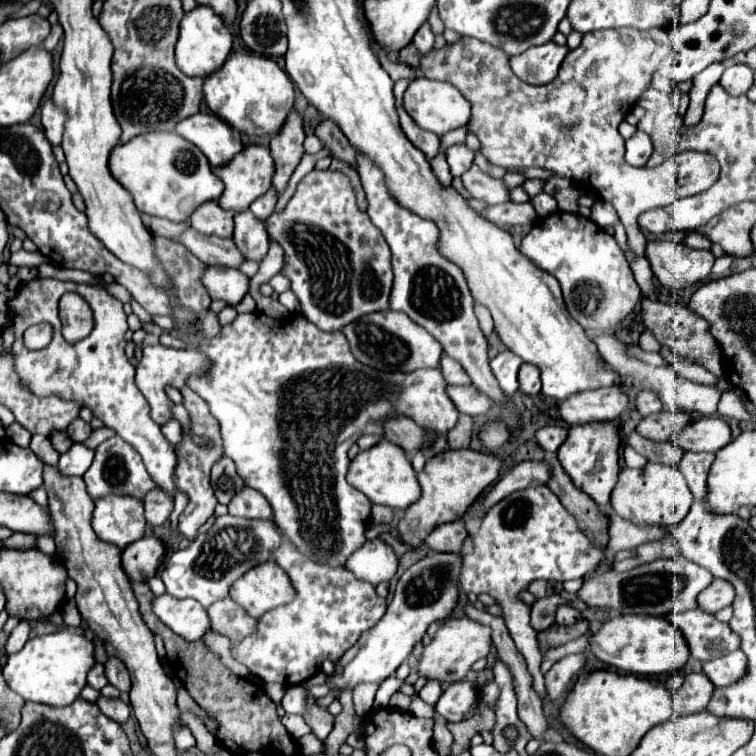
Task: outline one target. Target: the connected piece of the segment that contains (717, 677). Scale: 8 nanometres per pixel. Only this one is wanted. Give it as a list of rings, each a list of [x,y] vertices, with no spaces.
[[[736,650],[714,660],[706,660],[702,662],[702,672],[716,686],[732,684],[732,680],[740,678],[740,672],[744,672],[744,652]]]

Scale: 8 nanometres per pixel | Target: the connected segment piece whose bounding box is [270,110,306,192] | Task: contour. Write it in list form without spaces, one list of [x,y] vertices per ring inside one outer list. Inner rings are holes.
[[[296,110],[290,112],[284,128],[272,136],[270,140],[270,154],[274,158],[276,170],[272,176],[272,184],[276,186],[278,192],[282,192],[298,166],[300,158],[304,156],[304,130],[302,130],[302,118],[296,114]]]

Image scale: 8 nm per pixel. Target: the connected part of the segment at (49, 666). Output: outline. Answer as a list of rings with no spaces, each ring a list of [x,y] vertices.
[[[62,630],[30,638],[20,652],[8,656],[2,672],[8,686],[24,700],[46,706],[68,706],[80,696],[82,688],[86,686],[86,674],[94,664],[94,642],[86,640],[84,634]]]

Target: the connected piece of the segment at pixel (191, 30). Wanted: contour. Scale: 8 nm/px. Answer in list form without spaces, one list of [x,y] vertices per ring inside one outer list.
[[[196,6],[196,10],[188,12],[184,16],[184,22],[180,24],[180,36],[176,42],[176,64],[186,76],[198,76],[206,78],[208,74],[214,74],[222,68],[232,48],[232,36],[228,28],[224,26],[222,18],[216,16],[206,6]]]

